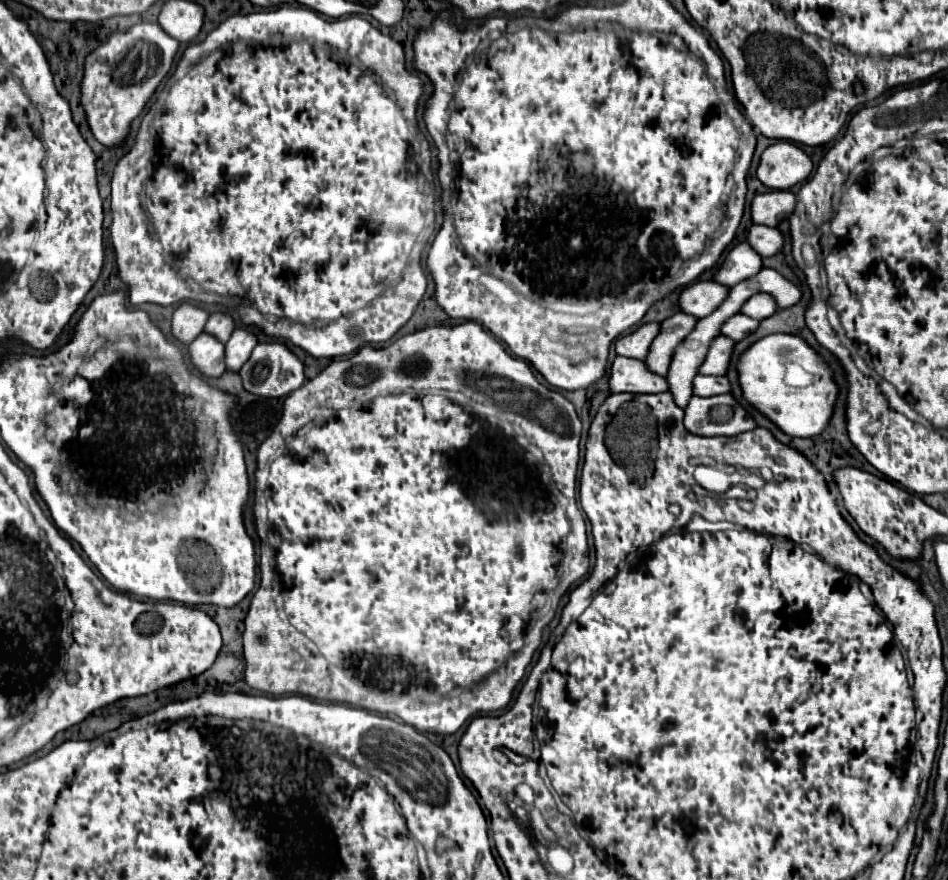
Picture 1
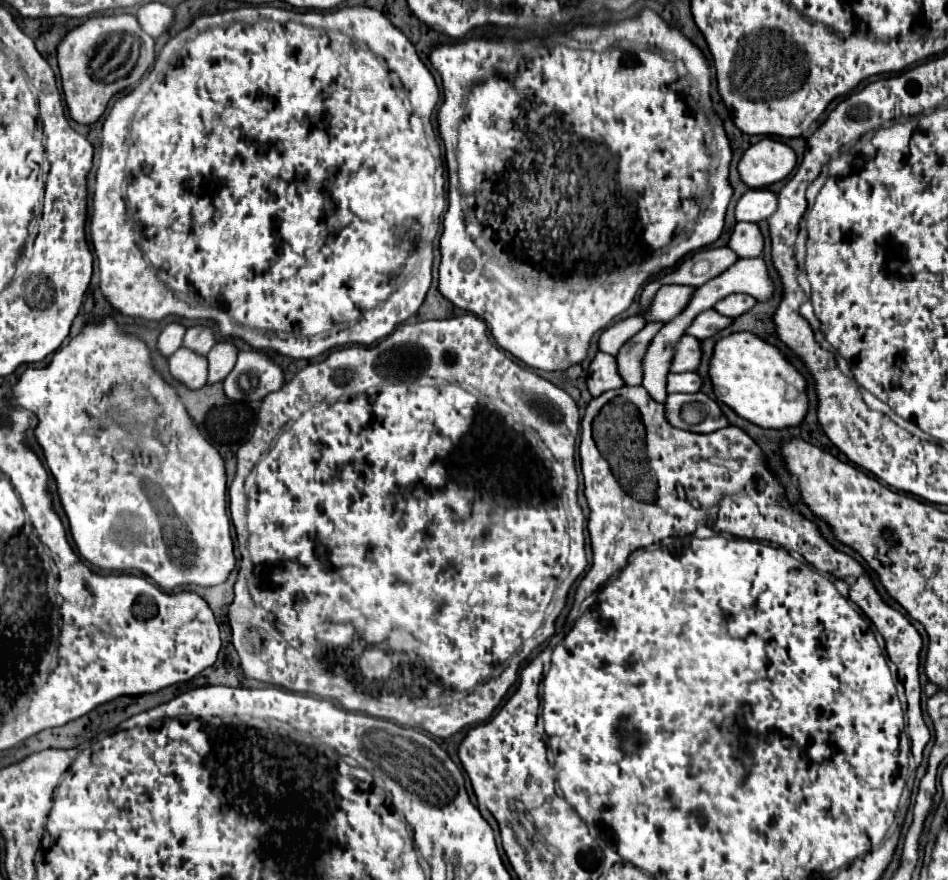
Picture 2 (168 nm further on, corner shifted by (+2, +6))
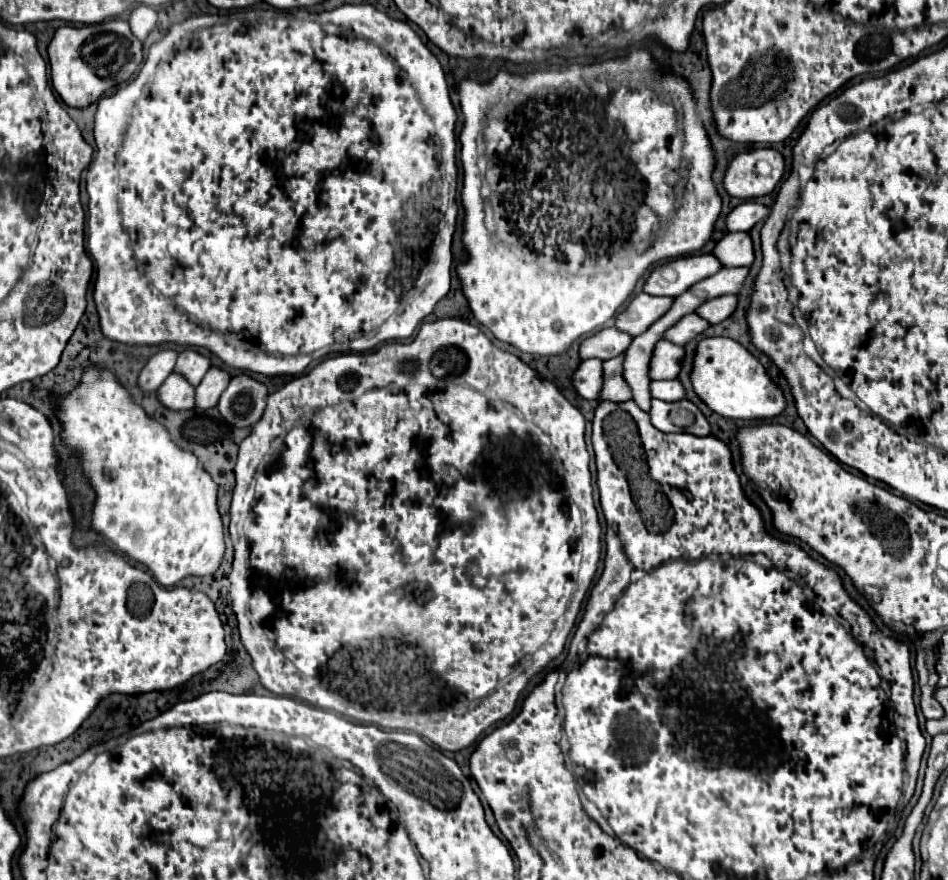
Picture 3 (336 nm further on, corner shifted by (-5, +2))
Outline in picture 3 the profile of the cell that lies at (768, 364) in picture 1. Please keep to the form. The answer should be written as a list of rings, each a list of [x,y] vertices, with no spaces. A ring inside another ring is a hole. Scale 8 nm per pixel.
[[[703,338],[697,348],[695,348],[695,356],[693,356],[693,370],[689,374],[691,384],[695,394],[719,416],[723,418],[735,418],[735,420],[765,420],[765,418],[773,418],[777,414],[783,412],[785,408],[785,398],[781,394],[781,390],[771,382],[771,378],[767,376],[765,368],[759,364],[759,360],[747,352],[739,342],[731,340],[731,338]]]

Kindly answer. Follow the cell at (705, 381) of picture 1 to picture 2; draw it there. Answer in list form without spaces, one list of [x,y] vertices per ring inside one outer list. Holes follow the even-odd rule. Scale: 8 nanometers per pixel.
[[[698,372],[672,374],[668,378],[668,392],[698,392],[702,388],[702,378]]]

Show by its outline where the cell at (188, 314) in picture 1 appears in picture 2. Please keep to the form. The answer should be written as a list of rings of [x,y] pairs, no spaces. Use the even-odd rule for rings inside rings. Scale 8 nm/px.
[[[180,322],[166,324],[164,330],[162,330],[162,334],[160,334],[160,338],[158,338],[158,350],[164,356],[174,354],[182,346],[184,334],[186,334],[186,326],[184,324],[180,324]]]

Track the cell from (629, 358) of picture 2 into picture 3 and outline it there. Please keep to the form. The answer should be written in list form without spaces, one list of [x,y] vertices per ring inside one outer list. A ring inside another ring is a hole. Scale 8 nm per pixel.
[[[617,356],[613,360],[603,362],[603,390],[599,400],[609,400],[609,402],[625,402],[631,400],[631,390],[627,382],[623,380],[623,356]]]

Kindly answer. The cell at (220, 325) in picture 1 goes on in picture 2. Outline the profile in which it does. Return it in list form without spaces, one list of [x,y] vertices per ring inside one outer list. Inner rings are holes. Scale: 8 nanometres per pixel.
[[[192,326],[188,328],[186,336],[184,336],[184,346],[198,352],[198,354],[208,354],[212,350],[212,346],[216,344],[216,332],[208,326]]]

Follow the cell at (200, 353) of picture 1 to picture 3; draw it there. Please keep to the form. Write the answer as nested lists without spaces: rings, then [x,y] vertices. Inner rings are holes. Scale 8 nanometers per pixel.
[[[171,374],[157,390],[159,404],[169,410],[191,410],[195,406],[193,396],[195,388],[179,374]]]

